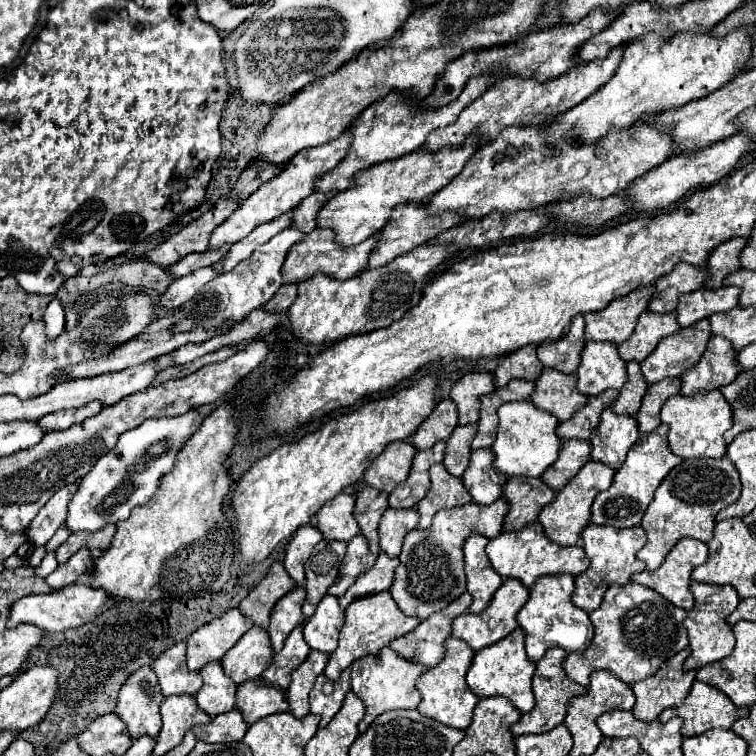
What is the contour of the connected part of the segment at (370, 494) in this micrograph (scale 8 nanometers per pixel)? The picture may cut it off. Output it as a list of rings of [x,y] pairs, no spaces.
[[[364,487],[362,491],[358,491],[356,495],[356,505],[354,505],[354,519],[360,525],[362,535],[368,539],[368,547],[372,551],[372,555],[380,553],[378,547],[378,523],[382,513],[388,509],[388,495],[372,489],[372,487]]]

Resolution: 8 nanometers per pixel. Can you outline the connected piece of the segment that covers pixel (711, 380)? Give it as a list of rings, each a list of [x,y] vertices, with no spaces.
[[[712,337],[702,353],[700,361],[680,375],[680,393],[690,397],[700,391],[710,391],[728,385],[740,373],[734,365],[736,351],[730,349],[730,341],[724,337]]]

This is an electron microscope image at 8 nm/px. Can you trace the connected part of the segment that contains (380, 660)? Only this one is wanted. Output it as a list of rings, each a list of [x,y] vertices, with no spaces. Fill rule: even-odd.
[[[390,647],[380,649],[376,655],[364,655],[358,661],[354,661],[354,665],[350,667],[350,685],[352,685],[352,691],[356,693],[356,697],[362,699],[364,707],[366,707],[366,715],[358,725],[360,733],[364,733],[370,727],[370,723],[386,711],[416,709],[418,703],[420,703],[420,693],[416,689],[416,679],[424,671],[426,671],[426,667],[398,657]]]

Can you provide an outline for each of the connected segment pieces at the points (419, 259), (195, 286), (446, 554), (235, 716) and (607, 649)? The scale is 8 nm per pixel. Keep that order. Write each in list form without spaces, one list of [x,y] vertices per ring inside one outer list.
[[[424,243],[414,247],[410,253],[404,253],[390,261],[384,267],[368,267],[350,279],[336,279],[326,273],[316,273],[308,281],[298,285],[298,297],[290,307],[292,331],[296,337],[308,343],[324,343],[324,341],[340,341],[348,335],[368,333],[380,327],[388,327],[398,321],[410,307],[418,303],[418,291],[422,289],[422,281],[434,267],[438,267],[450,253],[454,245],[450,243]]]
[[[202,267],[186,277],[176,279],[174,285],[170,285],[170,289],[160,297],[160,305],[162,307],[178,307],[178,305],[190,301],[192,297],[198,295],[198,291],[204,289],[204,285],[208,281],[212,281],[218,275],[220,273],[214,267]]]
[[[498,499],[492,505],[478,505],[470,501],[462,507],[438,511],[424,537],[420,529],[412,529],[404,537],[402,553],[398,557],[400,565],[396,569],[396,577],[390,587],[390,595],[400,607],[400,611],[410,617],[420,617],[424,621],[432,613],[444,609],[456,597],[460,597],[466,591],[464,557],[462,557],[462,545],[466,537],[472,533],[488,535],[488,539],[498,537],[502,533],[502,523],[506,513],[508,513],[508,503],[504,499]]]
[[[232,709],[228,713],[214,717],[208,725],[196,725],[192,729],[192,733],[196,735],[198,741],[232,743],[232,741],[240,741],[244,737],[246,729],[248,729],[248,725],[244,723],[238,709]]]
[[[610,585],[602,605],[590,613],[590,621],[594,623],[596,631],[590,647],[582,653],[568,653],[562,663],[564,671],[572,681],[584,687],[590,685],[590,675],[596,669],[612,671],[620,681],[628,685],[644,681],[652,677],[666,659],[674,657],[688,645],[688,635],[682,627],[684,617],[684,609],[678,609],[660,593],[644,585]]]

